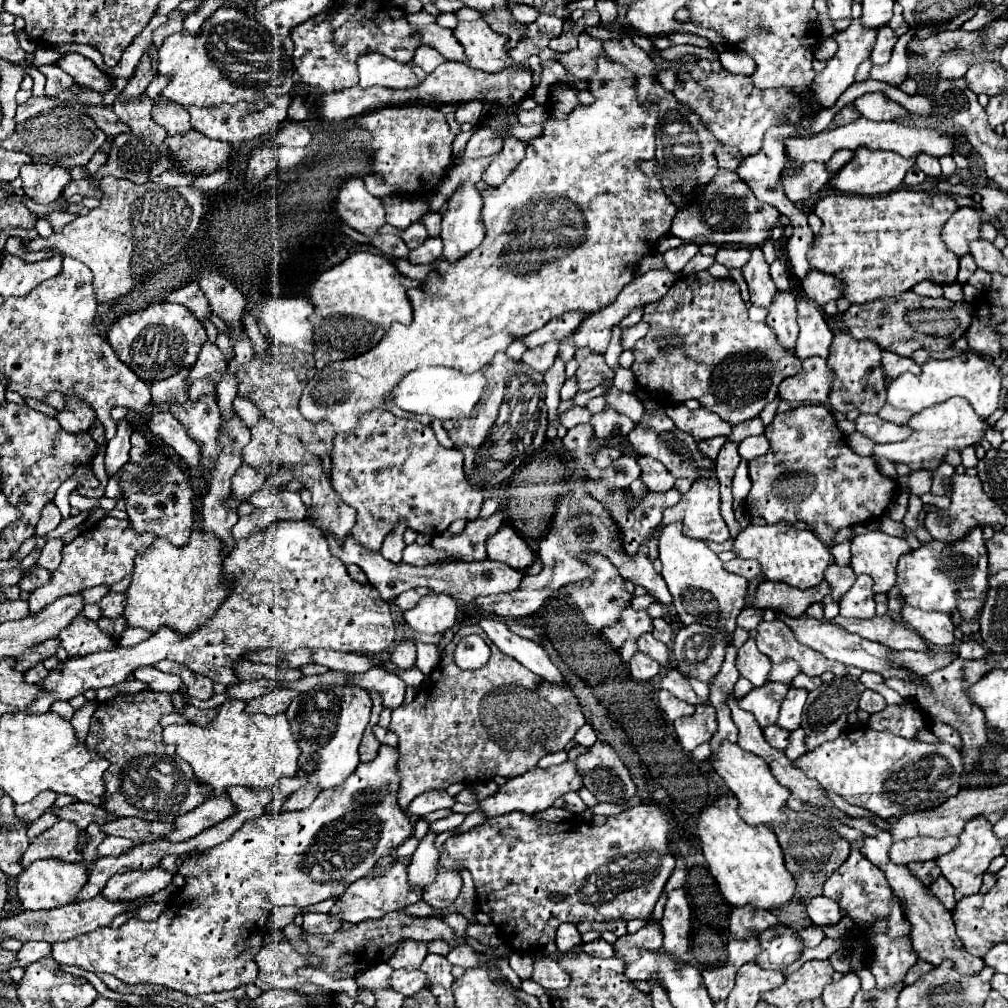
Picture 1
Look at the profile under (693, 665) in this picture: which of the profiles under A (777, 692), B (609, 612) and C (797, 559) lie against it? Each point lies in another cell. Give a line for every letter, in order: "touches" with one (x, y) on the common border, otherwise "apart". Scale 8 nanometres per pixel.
A: apart
B: apart
C: apart

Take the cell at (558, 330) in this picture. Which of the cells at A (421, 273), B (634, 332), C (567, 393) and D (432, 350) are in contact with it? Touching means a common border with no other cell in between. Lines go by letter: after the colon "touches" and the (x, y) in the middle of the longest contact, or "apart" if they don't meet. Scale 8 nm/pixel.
A: apart
B: apart
C: apart
D: touches (551, 319)

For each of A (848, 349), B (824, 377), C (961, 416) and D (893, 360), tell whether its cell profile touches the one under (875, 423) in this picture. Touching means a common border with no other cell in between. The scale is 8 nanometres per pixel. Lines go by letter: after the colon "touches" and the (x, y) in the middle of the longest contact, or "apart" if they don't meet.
A: touches (869, 413)
B: apart
C: touches (897, 441)
D: apart

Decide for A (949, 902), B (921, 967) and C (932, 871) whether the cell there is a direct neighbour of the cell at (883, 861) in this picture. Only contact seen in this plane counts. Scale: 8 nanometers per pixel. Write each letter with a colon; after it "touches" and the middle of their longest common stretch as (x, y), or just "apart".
A: touches (938, 900)
B: touches (926, 961)
C: touches (917, 877)

